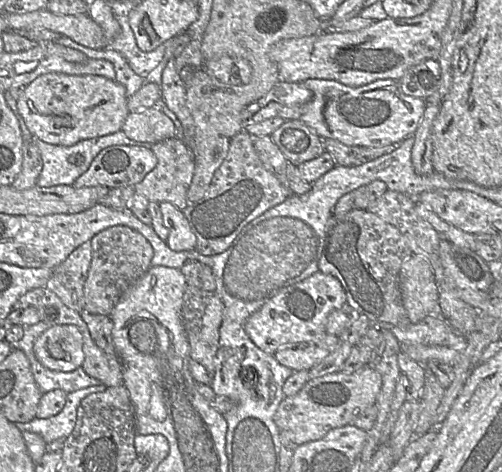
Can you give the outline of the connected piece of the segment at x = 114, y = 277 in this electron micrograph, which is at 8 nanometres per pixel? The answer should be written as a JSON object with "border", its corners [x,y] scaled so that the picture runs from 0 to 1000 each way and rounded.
{"border":[[[221,479],[193,494],[179,511],[183,549],[167,600],[167,657],[185,667],[219,669],[245,621],[301,566],[307,530],[271,487]]]}

